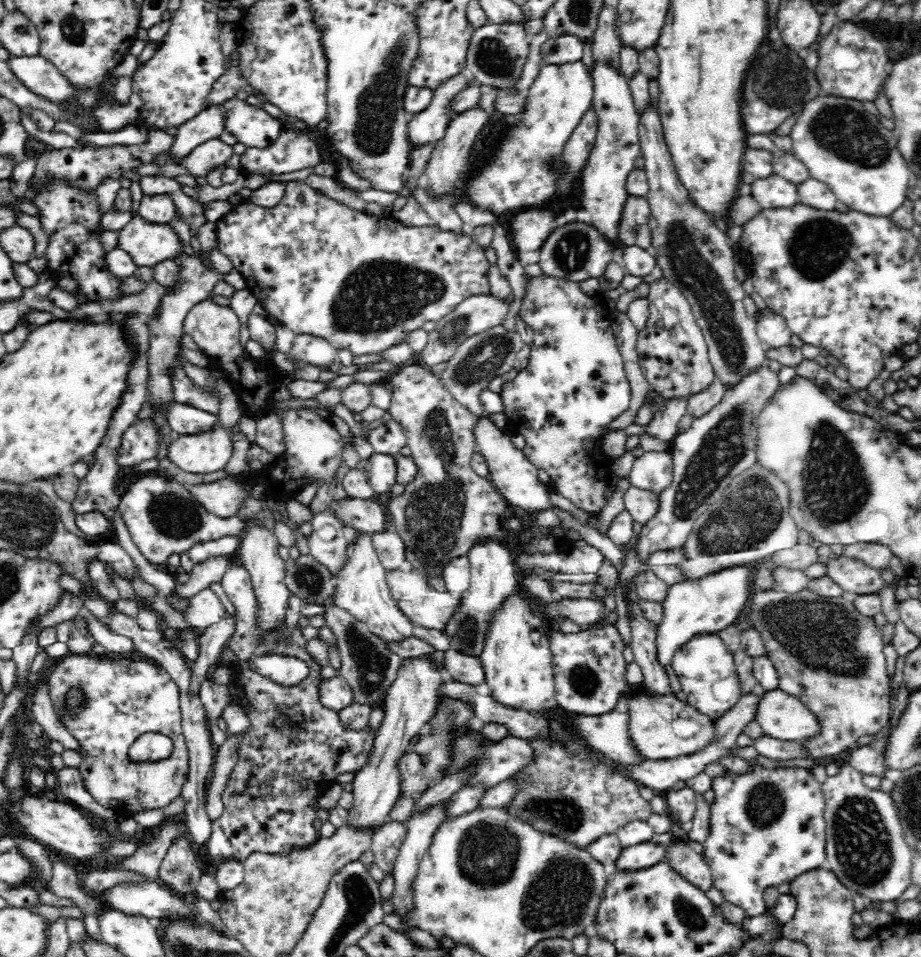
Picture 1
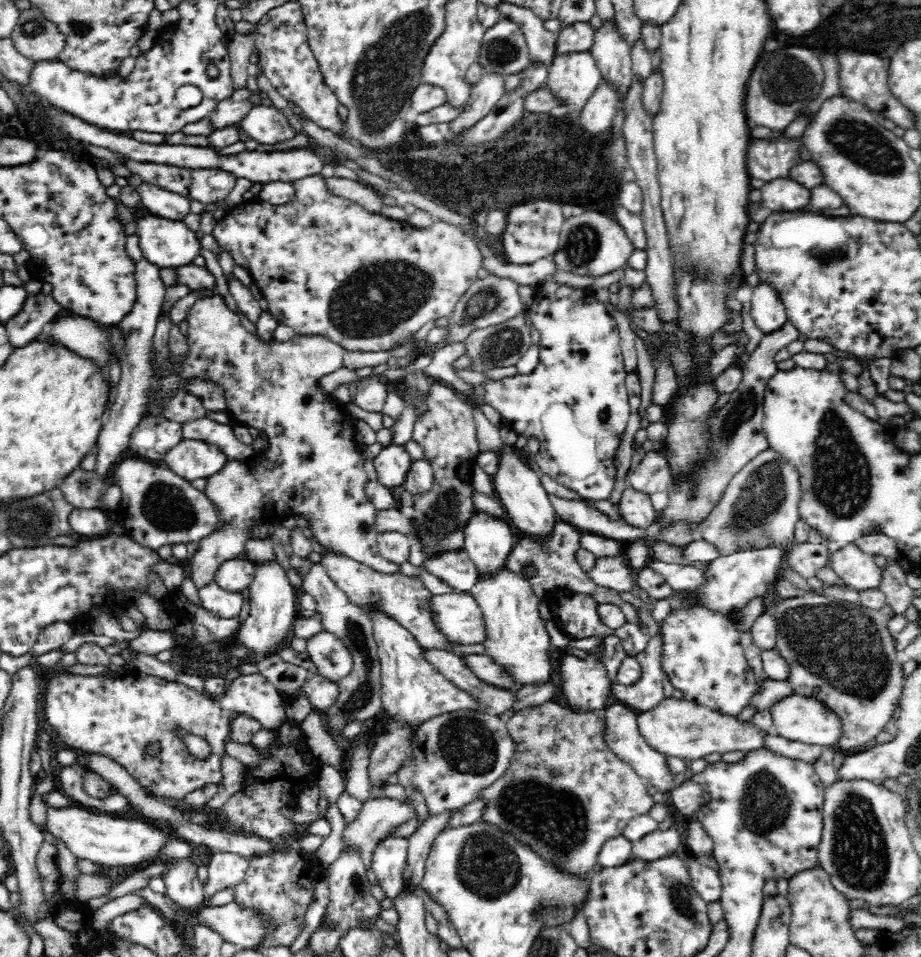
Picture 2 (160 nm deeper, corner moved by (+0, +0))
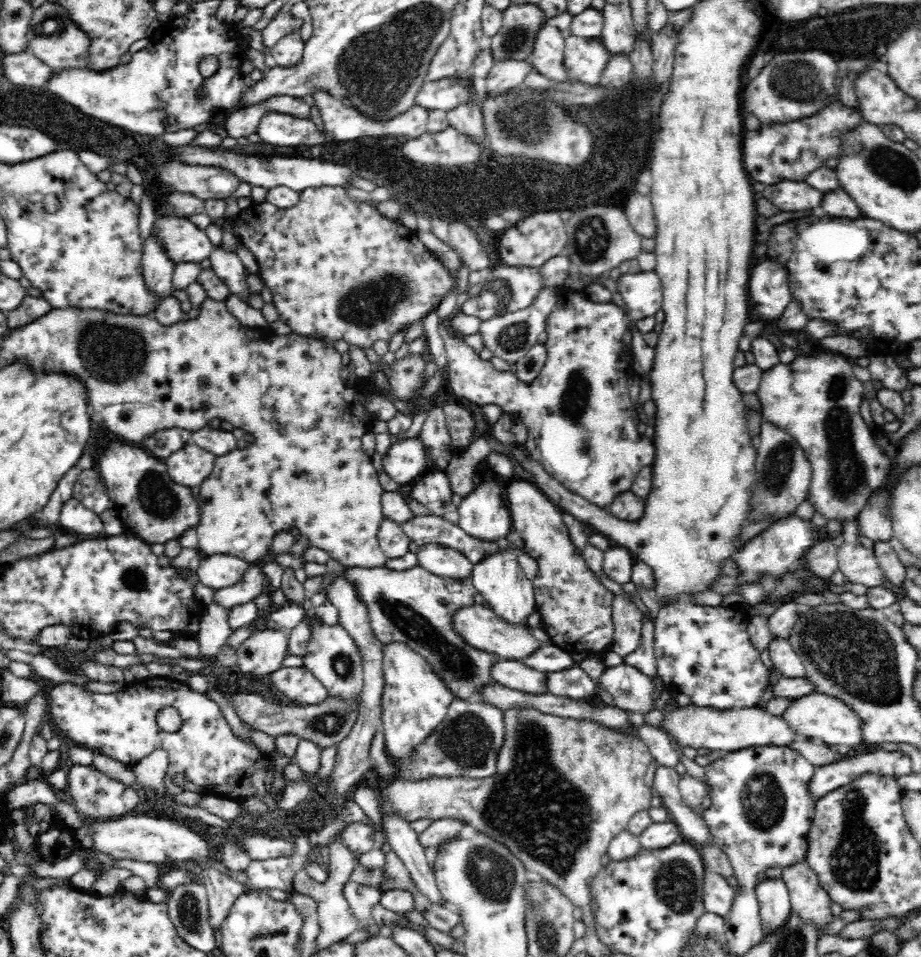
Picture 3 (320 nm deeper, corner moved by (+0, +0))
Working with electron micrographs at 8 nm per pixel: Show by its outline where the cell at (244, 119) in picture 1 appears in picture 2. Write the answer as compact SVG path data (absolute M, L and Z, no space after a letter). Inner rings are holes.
M252 105L237 123L239 130L258 144L280 144L296 136L286 116L274 106Z

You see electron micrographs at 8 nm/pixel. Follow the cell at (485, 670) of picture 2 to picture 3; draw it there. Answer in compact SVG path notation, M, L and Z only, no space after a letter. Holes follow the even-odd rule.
M514 659L496 660L489 673L494 681L514 690L530 694L547 692L546 673Z

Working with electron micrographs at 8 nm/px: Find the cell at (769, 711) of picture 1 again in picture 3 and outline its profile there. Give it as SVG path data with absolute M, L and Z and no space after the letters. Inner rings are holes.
M812 692L791 700L781 714L781 720L796 738L808 738L824 745L836 746L845 752L863 743L859 718L841 700L827 694Z

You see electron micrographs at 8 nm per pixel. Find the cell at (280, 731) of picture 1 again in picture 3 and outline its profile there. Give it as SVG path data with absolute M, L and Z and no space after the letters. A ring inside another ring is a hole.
M213 555L202 558L197 569L197 579L208 588L223 589L242 581L251 566L237 557Z

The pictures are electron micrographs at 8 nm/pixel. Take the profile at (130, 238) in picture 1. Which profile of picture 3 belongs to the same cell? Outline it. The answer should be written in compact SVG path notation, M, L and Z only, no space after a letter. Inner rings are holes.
M158 216L151 226L151 236L174 264L180 262L200 263L209 258L213 244L204 230L189 219L176 216Z

